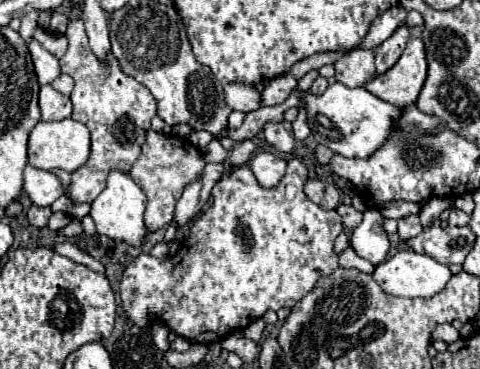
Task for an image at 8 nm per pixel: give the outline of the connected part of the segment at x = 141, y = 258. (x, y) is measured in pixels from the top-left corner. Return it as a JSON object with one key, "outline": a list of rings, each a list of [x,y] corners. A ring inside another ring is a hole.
{"outline":[[[290,159],[290,161],[288,161],[288,171],[286,171],[282,183],[280,183],[276,189],[266,189],[266,187],[258,185],[256,177],[254,177],[252,171],[246,169],[246,167],[240,167],[240,169],[232,171],[228,177],[224,177],[222,181],[218,181],[218,183],[214,185],[214,189],[212,189],[214,203],[208,207],[208,211],[204,211],[204,213],[196,219],[196,223],[194,223],[192,229],[190,229],[190,237],[182,243],[180,251],[178,251],[174,257],[168,257],[166,261],[158,261],[158,259],[152,257],[152,255],[138,255],[138,257],[126,267],[126,271],[124,271],[124,275],[122,275],[122,283],[120,283],[120,295],[122,295],[122,305],[124,305],[126,315],[130,317],[130,321],[132,321],[132,323],[138,323],[140,327],[146,327],[146,325],[148,325],[148,319],[158,317],[158,319],[164,319],[166,325],[168,325],[174,333],[178,333],[178,335],[182,335],[182,337],[186,337],[186,339],[190,339],[190,341],[198,341],[198,343],[208,345],[208,343],[212,343],[212,341],[224,339],[224,337],[230,335],[232,331],[246,329],[250,321],[262,317],[268,309],[278,311],[278,309],[282,309],[282,307],[294,307],[308,291],[312,291],[312,287],[316,285],[316,281],[318,281],[320,277],[330,275],[332,271],[338,269],[338,255],[334,253],[334,239],[336,239],[336,237],[340,235],[340,231],[342,231],[342,219],[340,219],[340,215],[338,215],[336,211],[324,211],[322,207],[314,205],[314,203],[304,195],[304,183],[306,183],[306,181],[308,181],[308,169],[306,169],[306,165],[304,165],[302,159]]]}

